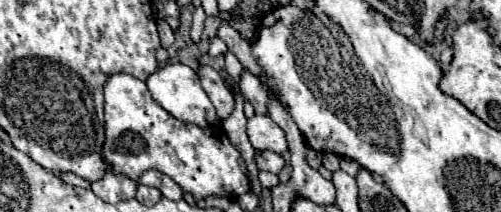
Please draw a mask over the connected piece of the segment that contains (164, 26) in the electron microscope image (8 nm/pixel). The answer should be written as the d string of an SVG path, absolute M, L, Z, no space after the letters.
M157 20L157 30L159 30L159 40L161 40L161 46L167 50L167 48L173 44L173 40L175 40L173 30L169 28L169 24L167 24L165 20Z

